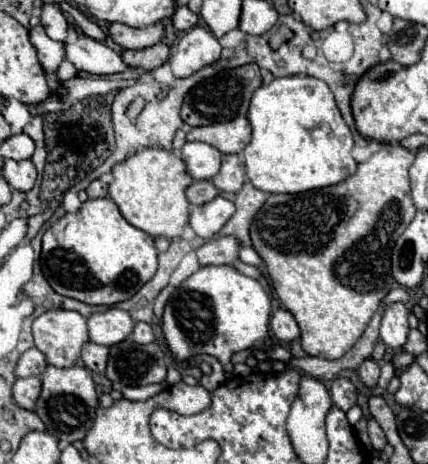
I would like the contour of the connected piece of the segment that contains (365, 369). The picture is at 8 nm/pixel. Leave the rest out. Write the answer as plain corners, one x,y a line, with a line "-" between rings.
366,359
366,361
358,367
358,377
360,377
360,381
362,381
364,385
376,387
378,377
380,377
380,367
378,367
378,363
372,361
372,359

